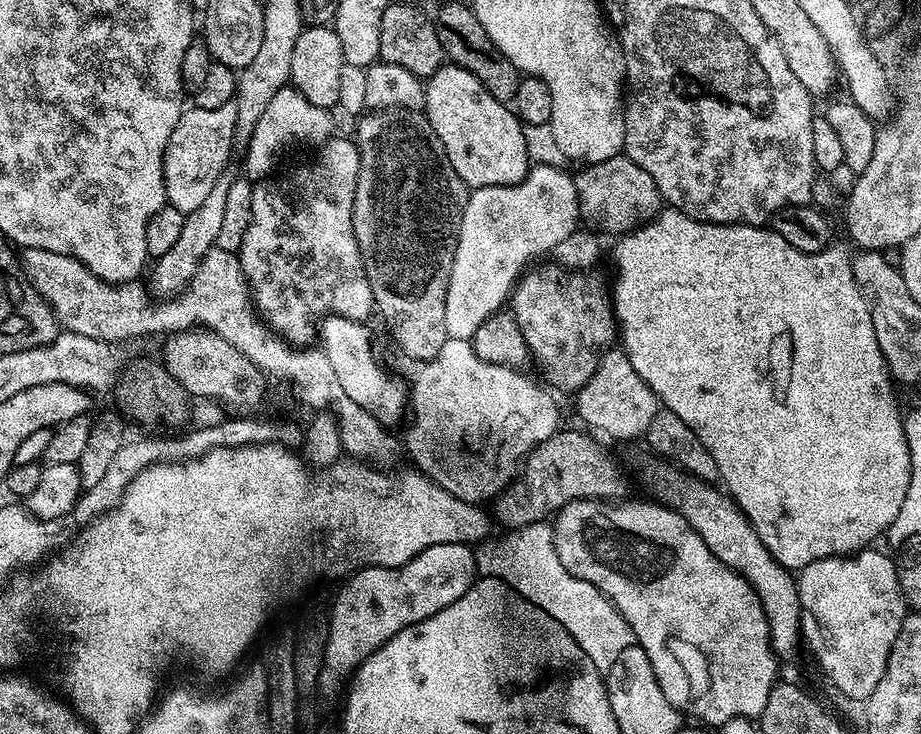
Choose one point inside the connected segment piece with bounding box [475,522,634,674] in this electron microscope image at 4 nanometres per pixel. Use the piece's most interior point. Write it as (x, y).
(526, 559)

